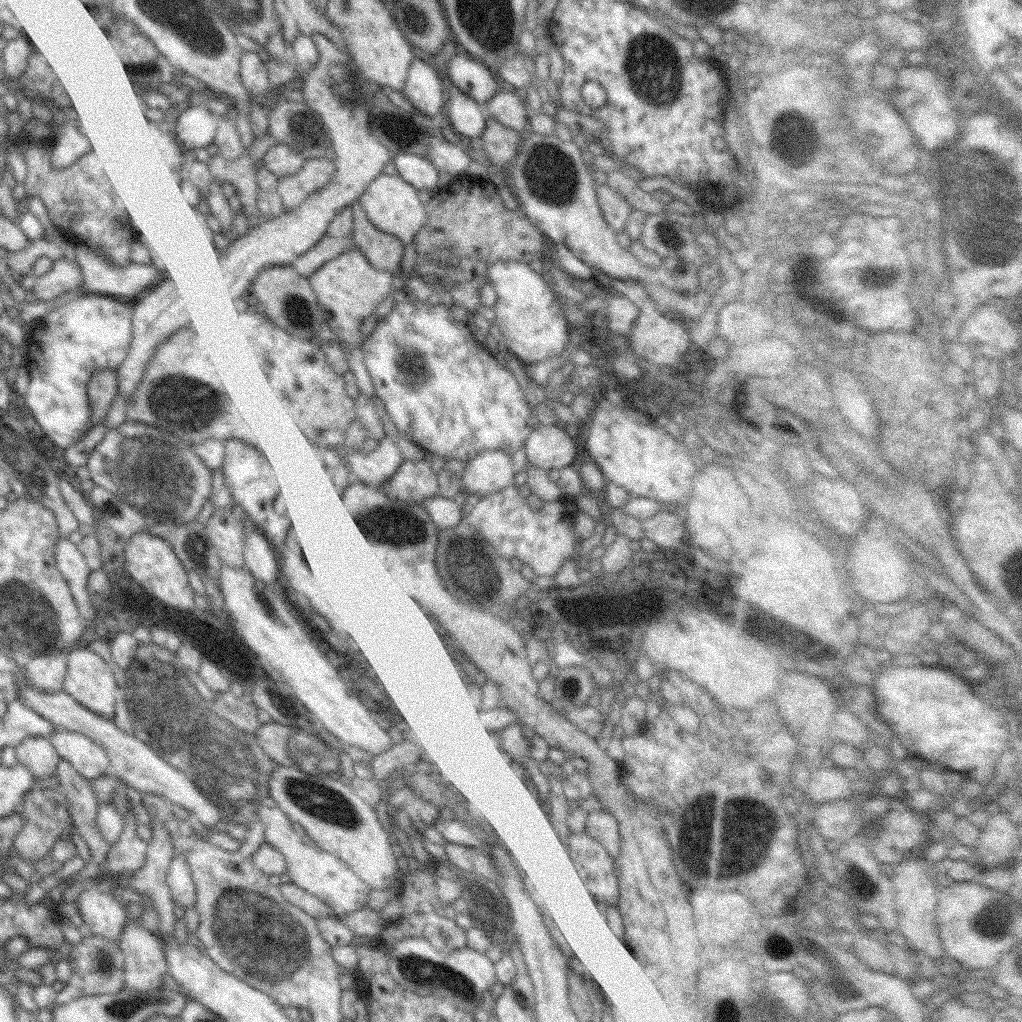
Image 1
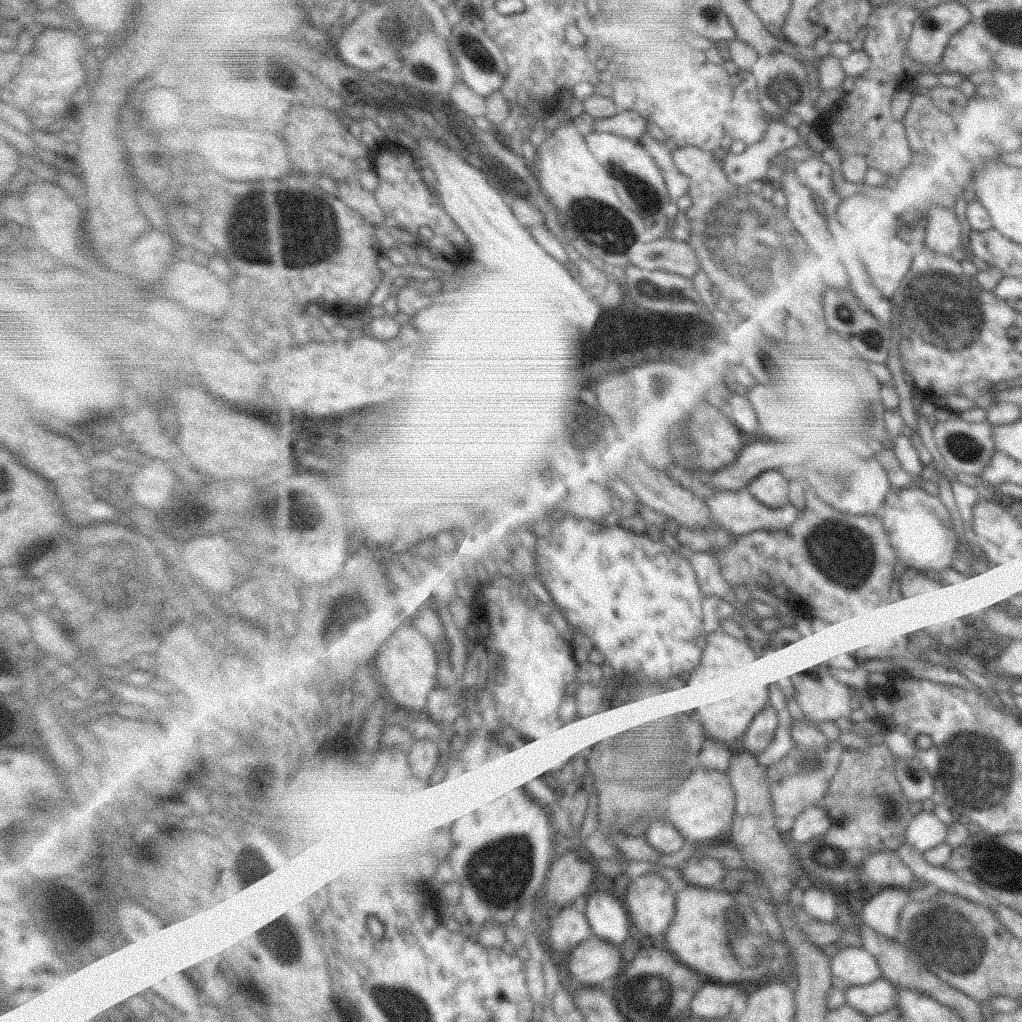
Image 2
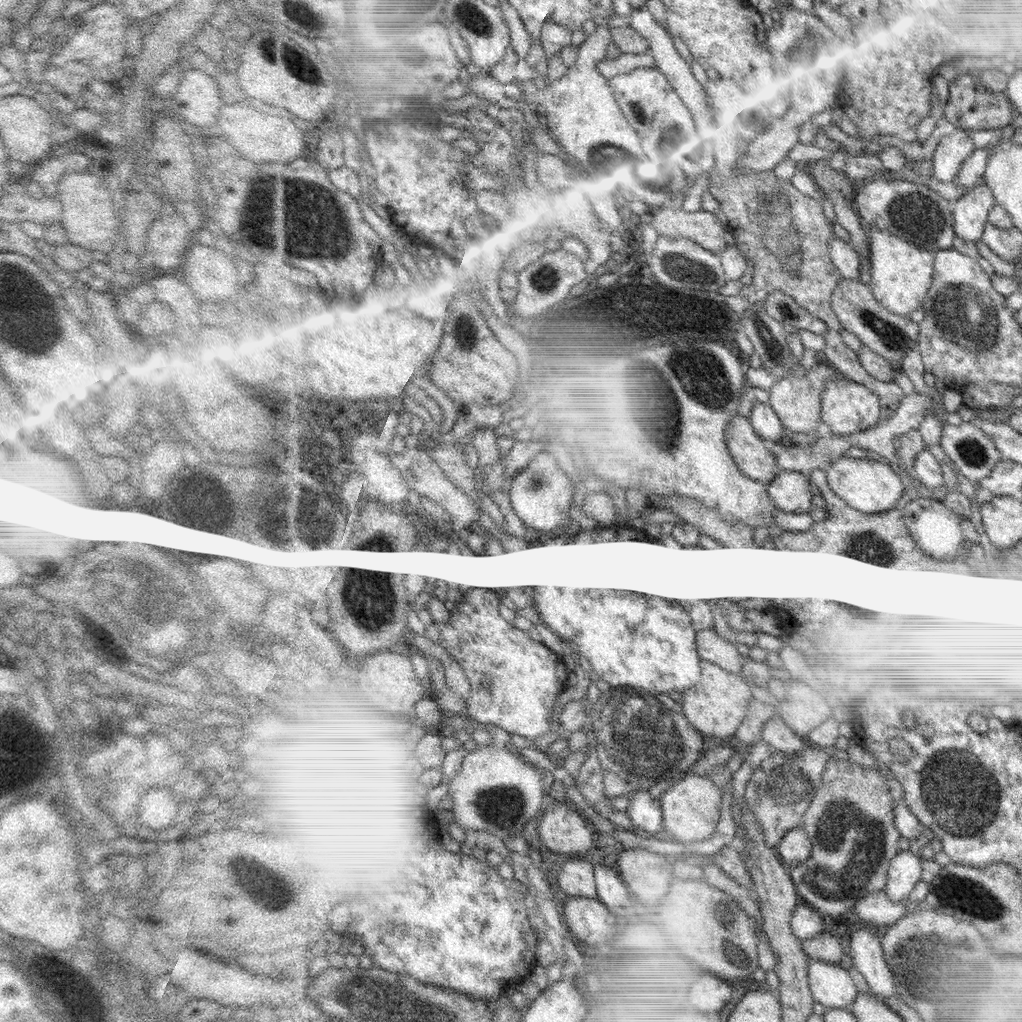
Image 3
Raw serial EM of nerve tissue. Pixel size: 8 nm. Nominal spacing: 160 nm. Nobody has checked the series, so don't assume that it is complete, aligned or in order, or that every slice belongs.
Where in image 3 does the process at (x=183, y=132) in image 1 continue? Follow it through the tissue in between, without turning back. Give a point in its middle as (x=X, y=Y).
(x=905, y=871)

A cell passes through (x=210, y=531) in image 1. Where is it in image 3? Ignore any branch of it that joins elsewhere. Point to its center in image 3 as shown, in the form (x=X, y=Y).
(x=798, y=401)

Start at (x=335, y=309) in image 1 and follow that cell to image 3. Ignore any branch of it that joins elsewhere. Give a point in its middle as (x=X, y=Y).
(x=717, y=708)

